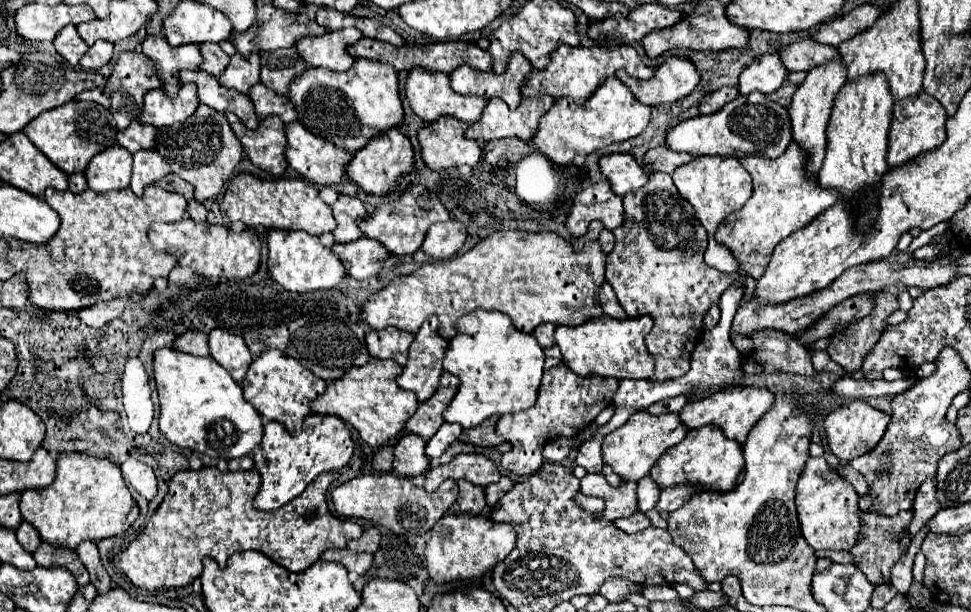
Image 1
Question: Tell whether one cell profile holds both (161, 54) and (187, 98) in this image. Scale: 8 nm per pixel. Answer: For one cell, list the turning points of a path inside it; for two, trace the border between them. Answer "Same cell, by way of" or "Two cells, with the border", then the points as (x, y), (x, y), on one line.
Two cells, with the border (161, 89), (164, 90), (164, 92), (169, 97), (176, 97), (178, 95), (181, 83)

